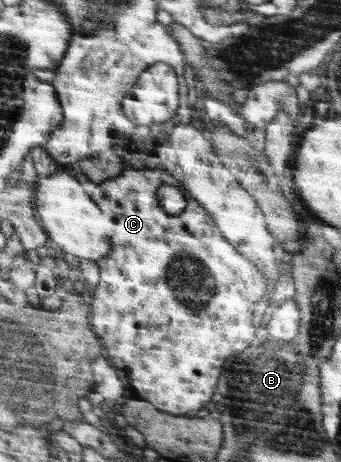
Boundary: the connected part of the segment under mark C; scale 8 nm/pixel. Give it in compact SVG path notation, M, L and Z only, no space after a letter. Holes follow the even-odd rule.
M145 167L124 169L115 178L91 185L91 191L93 192L93 200L103 210L103 217L112 239L112 251L104 259L96 261L101 280L94 288L93 328L97 330L97 336L104 340L105 348L107 348L106 354L109 354L109 358L113 362L112 366L118 370L119 376L124 379L128 388L131 386L129 390L137 392L135 396L150 402L155 408L163 412L177 416L193 417L196 413L195 410L199 414L199 410L205 408L207 402L211 400L211 396L215 392L215 386L217 386L217 380L220 380L221 371L228 360L249 348L249 344L255 336L255 326L253 326L253 320L251 320L251 306L257 304L257 300L261 300L261 296L265 292L265 280L257 272L255 264L248 257L243 258L238 250L239 254L235 252L234 245L225 240L227 237L219 232L207 209L199 201L193 200L190 195L185 194L181 182L172 173L165 172L163 169ZM161 186L173 186L181 190L181 194L185 198L185 204L187 204L181 213L177 215L169 214L161 209L161 205L157 201L157 188L161 188Z

